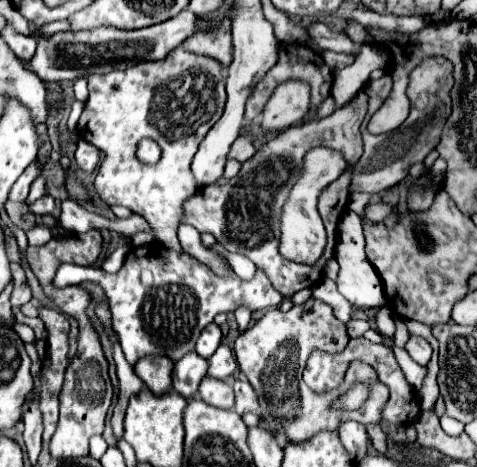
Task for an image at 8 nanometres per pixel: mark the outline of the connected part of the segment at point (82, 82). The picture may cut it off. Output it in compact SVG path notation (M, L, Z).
M80 77L76 82L74 82L74 96L75 99L81 101L81 102L86 102L88 99L89 91L87 87L87 79L86 77Z

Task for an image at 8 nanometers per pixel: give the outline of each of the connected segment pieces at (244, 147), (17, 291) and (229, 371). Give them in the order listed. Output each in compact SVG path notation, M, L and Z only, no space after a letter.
M244 134L244 136L240 136L240 138L232 144L232 150L230 150L228 158L236 158L236 160L244 162L244 160L248 160L254 152L256 152L256 146L254 146L252 136Z
M12 264L12 276L14 276L14 290L12 290L12 306L18 308L26 302L30 302L32 298L32 290L26 282L26 276L24 276L24 270L20 264Z
M220 344L218 350L214 352L214 356L208 358L208 364L210 364L208 366L208 376L218 378L218 380L228 380L236 372L236 368L238 368L236 356L224 344Z

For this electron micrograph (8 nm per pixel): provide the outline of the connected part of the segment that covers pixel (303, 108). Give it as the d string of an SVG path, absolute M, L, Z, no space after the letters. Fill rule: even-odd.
M288 80L280 84L270 96L264 112L262 112L262 130L266 134L278 134L284 128L298 124L310 106L310 90L308 84L298 80Z

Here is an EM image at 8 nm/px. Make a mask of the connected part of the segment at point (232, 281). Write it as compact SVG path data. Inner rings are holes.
M160 244L148 246L132 248L116 274L108 274L92 266L62 264L54 280L56 286L70 286L92 280L104 288L110 300L114 332L118 334L118 342L128 364L132 366L142 356L150 354L168 356L176 362L194 350L200 332L214 320L216 314L234 312L240 306L252 312L276 308L284 298L280 292L276 292L276 288L272 288L272 282L264 272L260 272L260 268L256 268L252 280L238 278L232 268L226 276L220 276L194 256L172 252L170 248L160 248Z

